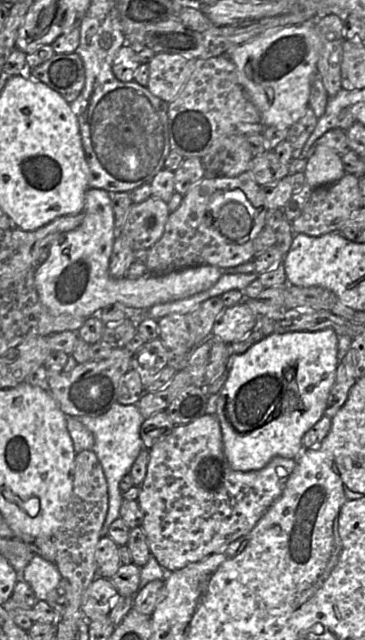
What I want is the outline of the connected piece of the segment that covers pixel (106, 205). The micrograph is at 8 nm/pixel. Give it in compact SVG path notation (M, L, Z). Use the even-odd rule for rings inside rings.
M88 188L85 193L85 217L74 230L61 234L49 246L47 259L35 269L34 284L40 301L48 308L59 313L88 318L97 310L109 304L120 302L126 307L150 309L154 305L184 299L206 291L216 284L221 277L221 269L215 266L202 265L169 272L166 274L146 274L139 278L113 278L109 274L109 260L112 246L118 232L114 226L114 213L110 192L99 188Z

